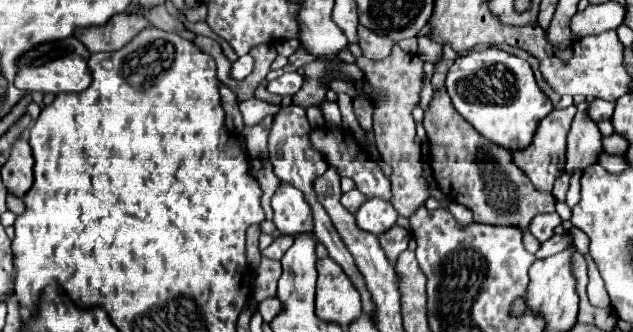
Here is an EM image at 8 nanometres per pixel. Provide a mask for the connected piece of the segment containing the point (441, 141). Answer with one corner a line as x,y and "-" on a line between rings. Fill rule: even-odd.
445,88
435,92
433,102
425,112
423,126
431,142
433,176
445,198
467,206
473,212
475,222
521,228
525,248
535,254
541,244
527,228
537,214
555,212
555,196
549,192
537,192
531,180
523,176
523,170
515,166
507,148
499,148
485,136
479,136
475,128
455,112

